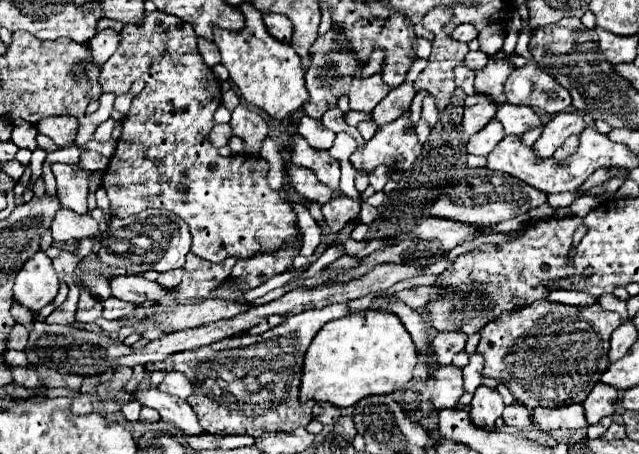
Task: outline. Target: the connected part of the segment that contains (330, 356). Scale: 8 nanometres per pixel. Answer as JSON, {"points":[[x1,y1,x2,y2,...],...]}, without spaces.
{"points":[[369,310,363,314,351,314,345,318,337,318,327,322,317,336,311,340,305,360,303,360,303,372,301,372,301,386,299,386,299,400,315,400,315,402,329,402,339,408,355,406,361,398,371,394,391,394,401,390,409,380,411,372,417,364,417,350,407,334,405,326,399,322,399,318,383,310]]}

